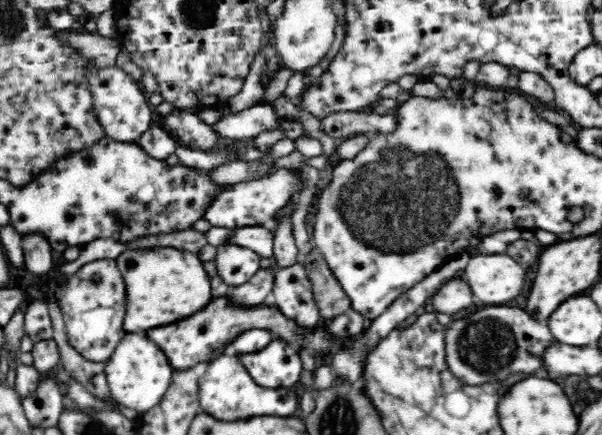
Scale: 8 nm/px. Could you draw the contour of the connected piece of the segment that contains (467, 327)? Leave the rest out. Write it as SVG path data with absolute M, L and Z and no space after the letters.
M507 304L482 306L452 323L446 331L446 362L456 378L468 386L506 379L512 372L539 372L544 352L557 340L546 323L532 321L524 309Z

